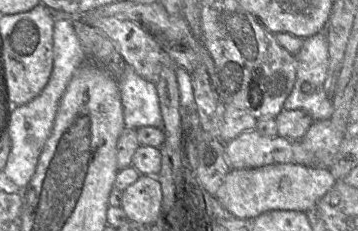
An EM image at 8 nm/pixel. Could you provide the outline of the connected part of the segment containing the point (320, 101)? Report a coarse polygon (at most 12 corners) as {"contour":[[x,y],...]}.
{"contour":[[324,31],[305,38],[294,56],[296,81],[283,109],[330,119],[324,89],[328,42]]}

